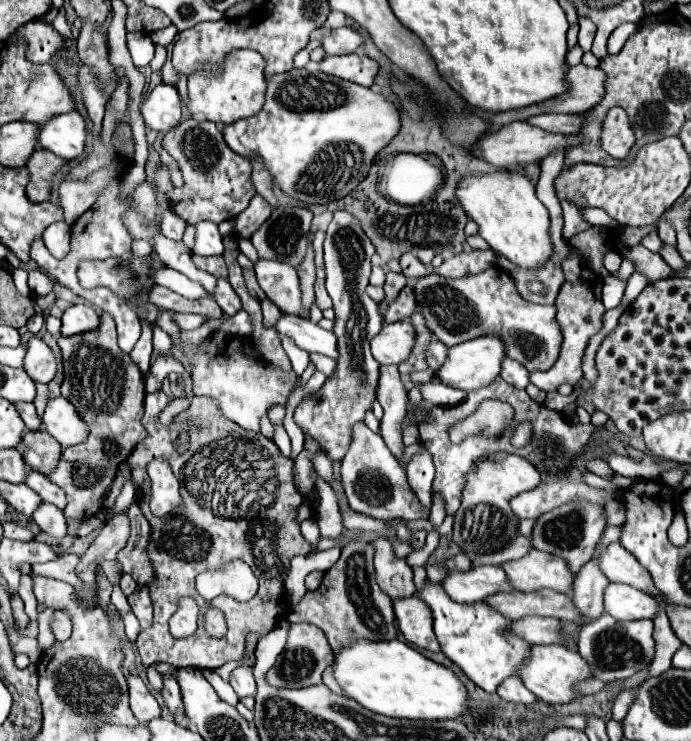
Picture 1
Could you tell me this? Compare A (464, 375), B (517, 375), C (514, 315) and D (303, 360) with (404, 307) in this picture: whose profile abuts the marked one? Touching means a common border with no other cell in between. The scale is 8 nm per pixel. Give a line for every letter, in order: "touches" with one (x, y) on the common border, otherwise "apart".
A: apart
B: apart
C: touches (414, 296)
D: apart

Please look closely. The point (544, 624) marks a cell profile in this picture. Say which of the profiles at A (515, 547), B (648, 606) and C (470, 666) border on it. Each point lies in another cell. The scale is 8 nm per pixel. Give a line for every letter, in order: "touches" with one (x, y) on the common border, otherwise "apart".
A: apart
B: apart
C: touches (517, 635)

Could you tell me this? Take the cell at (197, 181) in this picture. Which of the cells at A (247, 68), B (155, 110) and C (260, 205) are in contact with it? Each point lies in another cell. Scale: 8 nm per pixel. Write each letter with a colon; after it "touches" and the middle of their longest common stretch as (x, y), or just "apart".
A: touches (203, 118)
B: touches (173, 128)
C: touches (245, 207)

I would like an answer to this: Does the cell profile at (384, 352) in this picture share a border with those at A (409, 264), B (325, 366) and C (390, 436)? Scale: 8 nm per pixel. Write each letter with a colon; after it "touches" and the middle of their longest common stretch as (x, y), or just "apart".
A: apart
B: apart
C: touches (389, 364)

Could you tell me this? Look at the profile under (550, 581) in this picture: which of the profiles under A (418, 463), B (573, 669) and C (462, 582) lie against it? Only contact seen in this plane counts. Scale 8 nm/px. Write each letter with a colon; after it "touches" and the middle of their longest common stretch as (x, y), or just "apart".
A: apart
B: apart
C: touches (507, 577)

